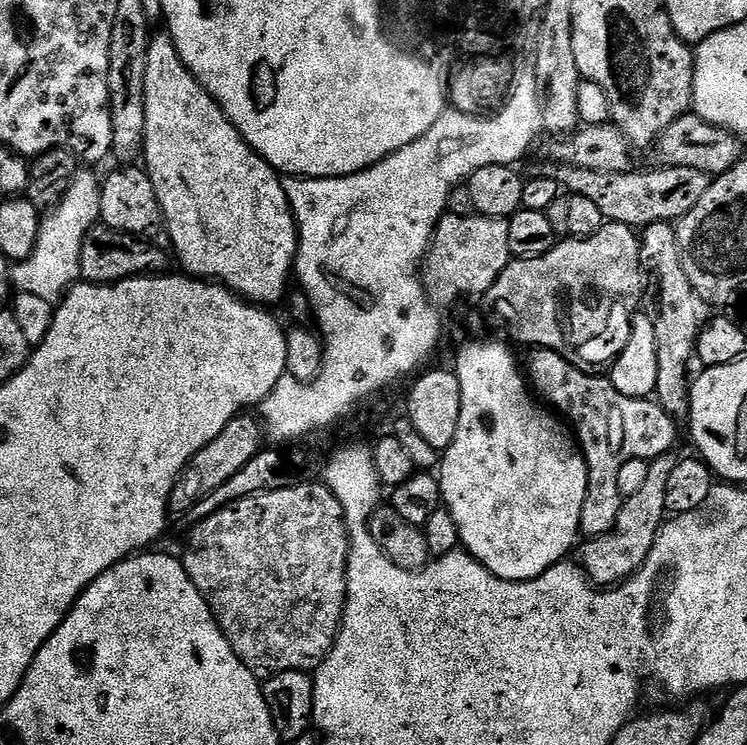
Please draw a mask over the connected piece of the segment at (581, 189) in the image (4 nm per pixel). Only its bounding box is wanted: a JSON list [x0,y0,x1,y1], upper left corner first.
[550,163,710,230]

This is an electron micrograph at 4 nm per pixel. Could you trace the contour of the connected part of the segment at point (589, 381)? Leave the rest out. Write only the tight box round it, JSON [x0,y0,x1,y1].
[526,348,677,538]

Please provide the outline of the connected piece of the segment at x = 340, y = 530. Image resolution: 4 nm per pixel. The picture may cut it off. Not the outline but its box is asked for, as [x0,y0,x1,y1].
[182,482,348,678]

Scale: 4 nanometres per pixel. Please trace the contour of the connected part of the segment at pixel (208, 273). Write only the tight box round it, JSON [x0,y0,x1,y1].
[142,34,300,306]

